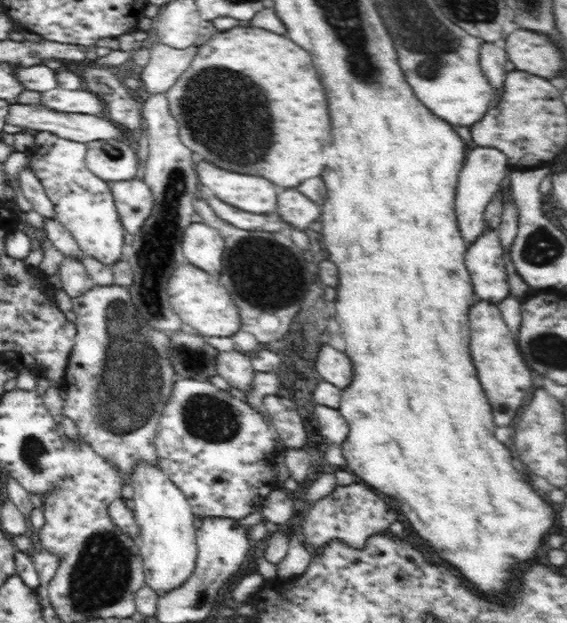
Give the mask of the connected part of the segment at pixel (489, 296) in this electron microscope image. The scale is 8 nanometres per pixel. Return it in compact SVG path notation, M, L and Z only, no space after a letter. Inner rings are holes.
M488 228L471 243L464 257L476 298L494 305L509 295L502 247L499 233Z

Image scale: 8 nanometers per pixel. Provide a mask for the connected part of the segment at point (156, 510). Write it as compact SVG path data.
M136 464L132 472L134 494L133 515L142 538L140 556L143 562L145 584L158 595L178 589L182 586L195 568L197 558L196 531L194 527L195 514L192 512L188 499L181 490L169 481L167 474L159 465Z

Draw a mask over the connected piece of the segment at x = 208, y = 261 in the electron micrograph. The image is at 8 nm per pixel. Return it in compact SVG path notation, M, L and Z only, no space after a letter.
M192 222L184 230L182 248L188 263L200 266L208 274L220 274L225 240L215 228Z

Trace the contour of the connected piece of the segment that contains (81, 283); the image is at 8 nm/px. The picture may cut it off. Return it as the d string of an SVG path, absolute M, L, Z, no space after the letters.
M63 256L63 260L58 267L63 290L71 298L82 296L95 285L83 263L71 256Z

